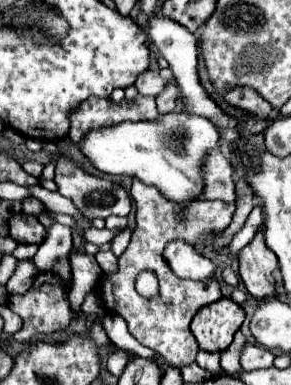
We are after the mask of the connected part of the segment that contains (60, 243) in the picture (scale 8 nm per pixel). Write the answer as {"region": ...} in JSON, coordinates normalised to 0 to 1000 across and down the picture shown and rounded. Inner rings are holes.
{"region":[[[189,579],[189,584],[175,590],[175,600],[162,605],[155,626],[141,631],[127,662],[113,668],[127,699],[134,699],[134,704],[175,704],[182,678],[189,678],[196,668],[237,657],[237,647],[244,647],[244,621],[251,621],[244,590],[223,590],[223,584],[210,584],[210,579]]]}

